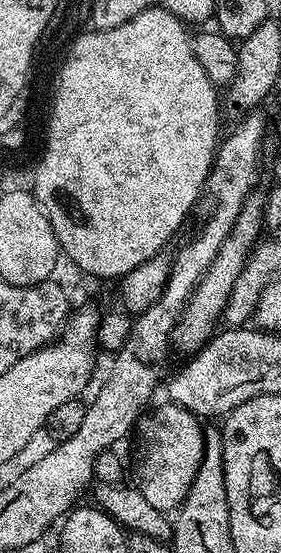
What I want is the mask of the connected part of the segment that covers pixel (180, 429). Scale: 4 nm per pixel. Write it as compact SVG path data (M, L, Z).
M163 401L159 408L148 410L137 424L139 435L139 480L137 486L153 509L171 513L183 504L183 498L197 477L197 465L203 456L204 424L184 407Z

